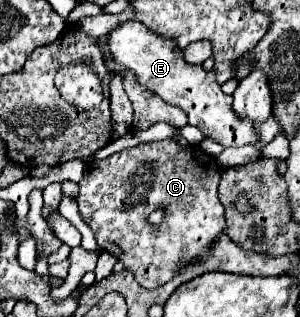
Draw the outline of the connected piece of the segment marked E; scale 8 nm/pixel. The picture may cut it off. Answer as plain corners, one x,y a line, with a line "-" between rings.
128,20
116,24
108,32
106,44
116,64
122,64
126,70
132,70
136,74
138,84
158,94
166,104
182,108
188,114
188,124
200,128
204,138
212,138
224,148
256,142
256,132
252,124
246,124
246,120
238,120
238,116
234,116
234,110
230,108
232,96
226,96
220,90
214,72
208,74
202,66
188,64
182,56
182,50
178,50
172,40
154,34
142,22

